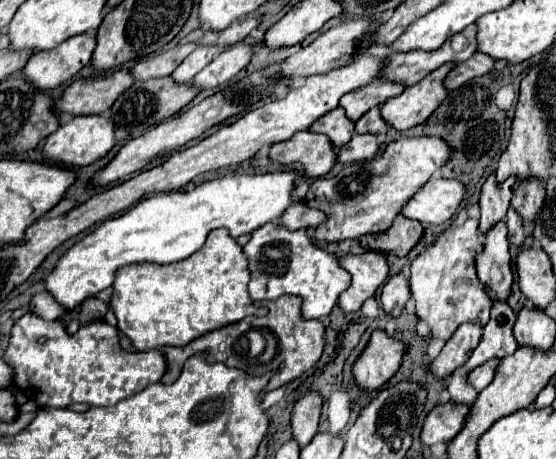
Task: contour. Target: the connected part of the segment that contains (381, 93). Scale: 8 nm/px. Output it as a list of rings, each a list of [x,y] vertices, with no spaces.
[[[375,81],[371,85],[365,85],[357,91],[343,95],[339,105],[345,109],[345,113],[351,121],[357,121],[371,107],[381,105],[383,101],[387,101],[403,91],[405,91],[405,85],[395,85],[393,81]]]

